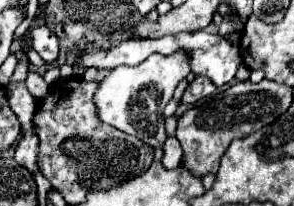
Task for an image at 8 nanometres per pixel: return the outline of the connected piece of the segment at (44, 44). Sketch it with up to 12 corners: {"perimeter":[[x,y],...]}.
{"perimeter":[[47,26],[29,28],[31,46],[45,62],[55,62],[59,40]]}

